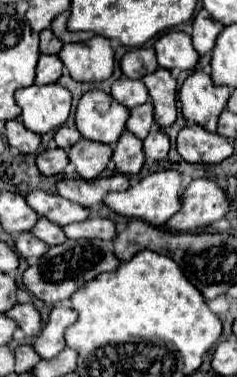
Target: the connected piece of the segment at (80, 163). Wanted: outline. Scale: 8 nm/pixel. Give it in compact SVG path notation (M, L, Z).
M80 139L78 145L74 145L68 153L70 163L74 163L76 173L90 181L96 179L108 165L110 157L112 157L112 147L104 145L104 143L94 143L88 139Z

